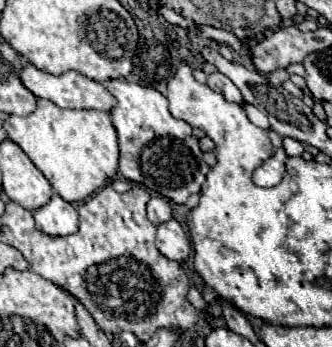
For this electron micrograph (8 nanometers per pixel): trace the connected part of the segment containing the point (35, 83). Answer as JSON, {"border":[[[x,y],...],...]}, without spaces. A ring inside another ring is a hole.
{"border":[[[26,63],[24,69],[22,69],[22,83],[36,97],[48,99],[48,101],[52,101],[54,105],[58,105],[62,109],[98,109],[98,111],[110,111],[116,105],[116,99],[108,93],[108,89],[102,83],[92,81],[92,79],[84,77],[78,71],[68,71],[68,73],[56,77],[56,75],[38,71],[34,65]]]}

